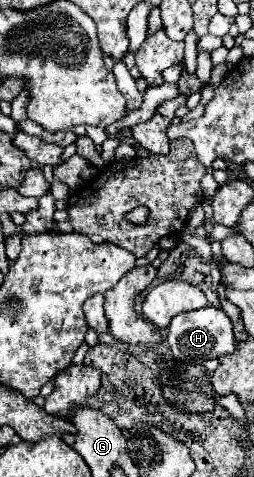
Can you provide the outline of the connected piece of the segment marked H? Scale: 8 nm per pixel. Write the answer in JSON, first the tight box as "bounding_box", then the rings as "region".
{"bounding_box":[168,307,236,363],"region":[[[204,307],[188,313],[180,313],[172,319],[168,327],[168,345],[176,361],[180,363],[204,363],[206,359],[218,359],[220,355],[234,353],[236,341],[234,341],[234,325],[230,317],[218,309],[218,307]]]}

